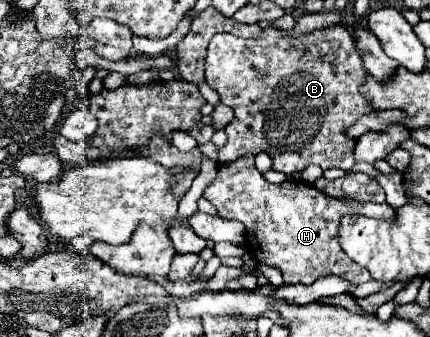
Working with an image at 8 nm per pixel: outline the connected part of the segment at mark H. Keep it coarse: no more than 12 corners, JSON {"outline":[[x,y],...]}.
{"outline":[[254,156],[220,164],[204,190],[246,226],[246,250],[286,284],[372,279],[342,252],[346,214],[384,204],[270,184]]}

